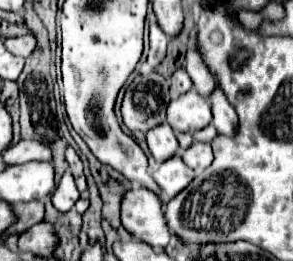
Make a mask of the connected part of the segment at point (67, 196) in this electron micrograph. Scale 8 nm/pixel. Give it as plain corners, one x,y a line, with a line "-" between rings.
66,172
66,174
62,176
62,180
58,182
54,194
52,194
52,204
54,204
54,208
60,210
60,212
70,212
78,198
80,198
80,192
78,192
78,188
76,188
74,176
72,176
70,172

